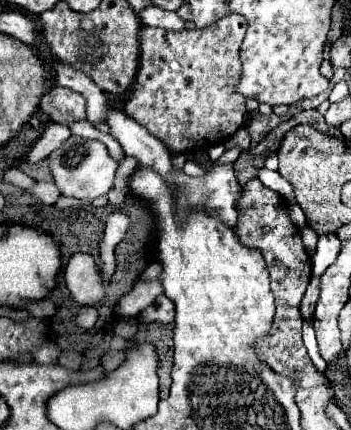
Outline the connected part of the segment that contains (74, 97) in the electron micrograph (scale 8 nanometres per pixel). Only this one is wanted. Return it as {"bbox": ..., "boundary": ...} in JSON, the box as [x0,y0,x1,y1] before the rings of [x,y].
{"bbox":[41,86,85,124],"boundary":[[[55,86],[41,98],[41,110],[57,124],[85,120],[85,98],[69,88]]]}

